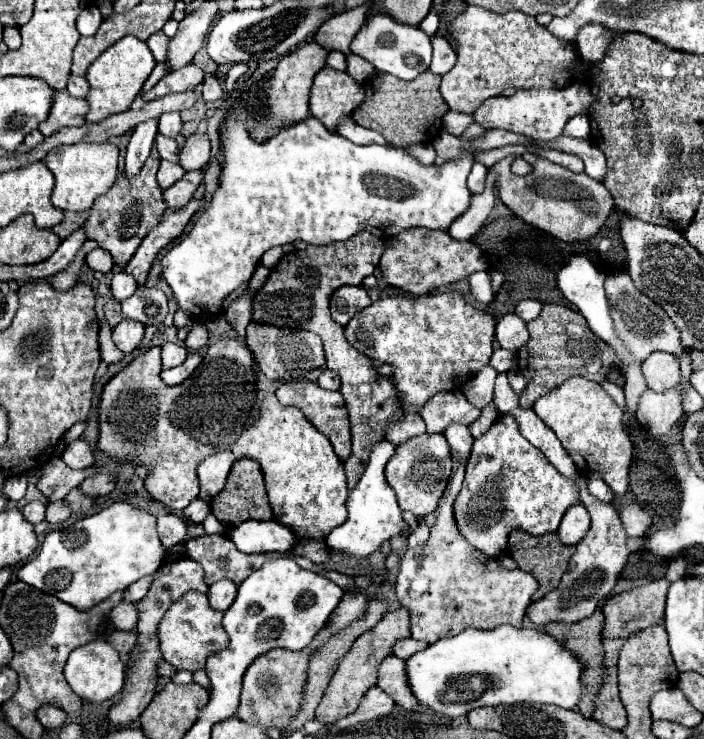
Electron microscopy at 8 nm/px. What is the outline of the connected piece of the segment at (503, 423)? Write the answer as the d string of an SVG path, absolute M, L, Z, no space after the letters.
M502 414L486 434L474 440L464 486L454 504L454 516L460 534L474 548L498 558L512 530L524 530L534 536L556 532L564 512L578 500L576 480L562 476L548 458L520 434L516 420Z

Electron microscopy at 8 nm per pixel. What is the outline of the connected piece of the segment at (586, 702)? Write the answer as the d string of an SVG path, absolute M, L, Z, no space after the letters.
M596 610L590 618L584 618L576 624L564 624L564 622L550 622L544 626L544 630L556 638L564 648L568 648L568 652L576 654L576 658L580 660L580 664L584 664L584 696L580 698L580 712L582 716L590 718L594 712L594 698L602 686L602 680L606 678L606 670L604 670L604 660L602 660L602 624L604 624L604 616L600 614L600 610Z

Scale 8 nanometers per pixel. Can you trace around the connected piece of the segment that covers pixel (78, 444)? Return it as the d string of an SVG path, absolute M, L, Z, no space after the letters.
M78 438L70 446L66 446L66 450L62 452L62 460L66 466L70 466L74 470L82 470L82 468L90 468L94 464L94 454L92 454L90 444L86 440Z

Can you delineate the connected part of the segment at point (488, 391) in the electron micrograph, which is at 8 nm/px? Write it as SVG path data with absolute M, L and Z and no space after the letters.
M490 364L484 370L480 370L472 378L472 386L468 388L468 392L464 392L466 400L470 400L470 404L474 404L476 408L488 406L492 402L492 392L494 392L496 376L498 376L498 372Z

